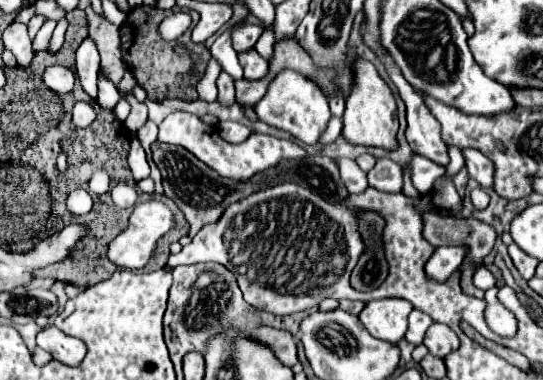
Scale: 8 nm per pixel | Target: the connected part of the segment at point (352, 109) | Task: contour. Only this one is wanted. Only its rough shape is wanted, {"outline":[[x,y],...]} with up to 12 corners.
{"outline":[[356,59],[342,137],[396,151],[398,109],[376,67]]}

